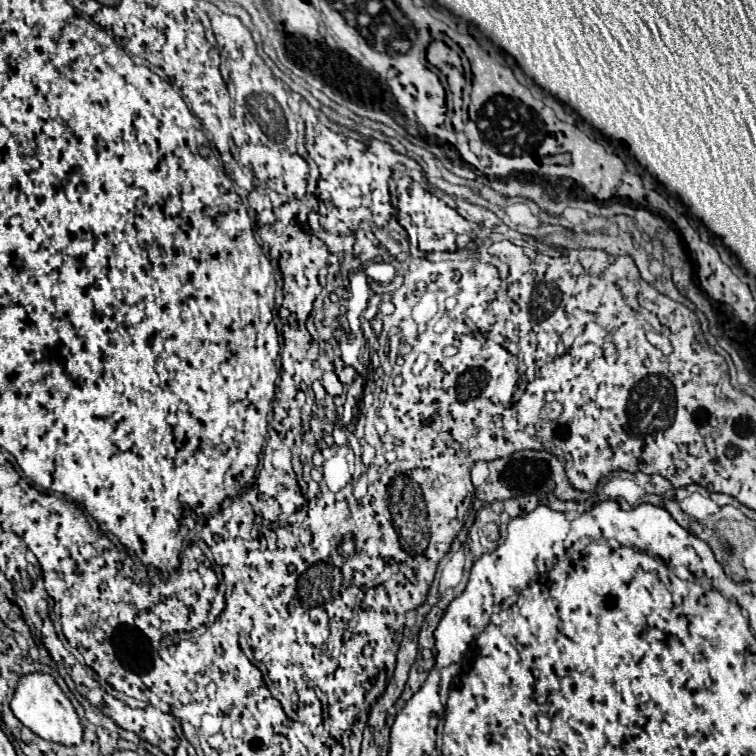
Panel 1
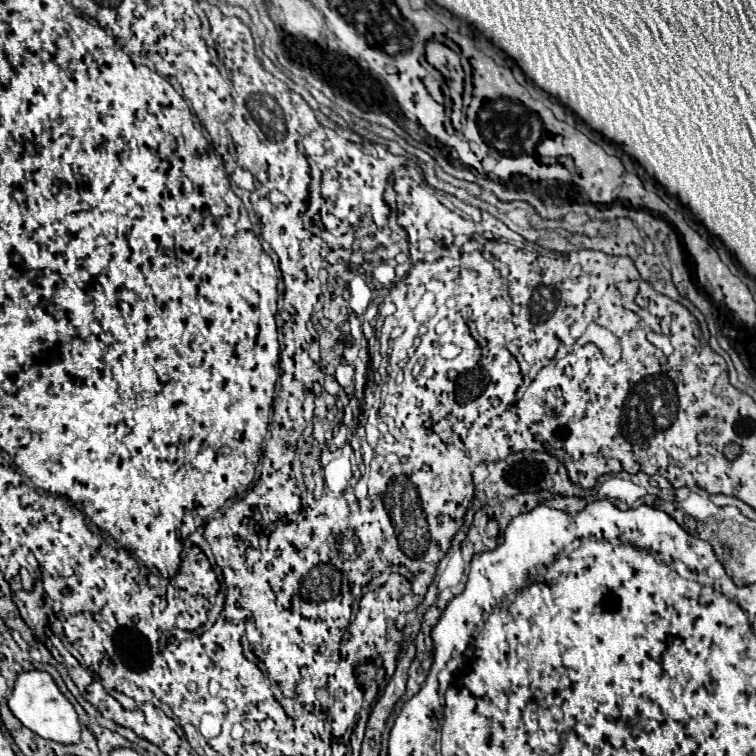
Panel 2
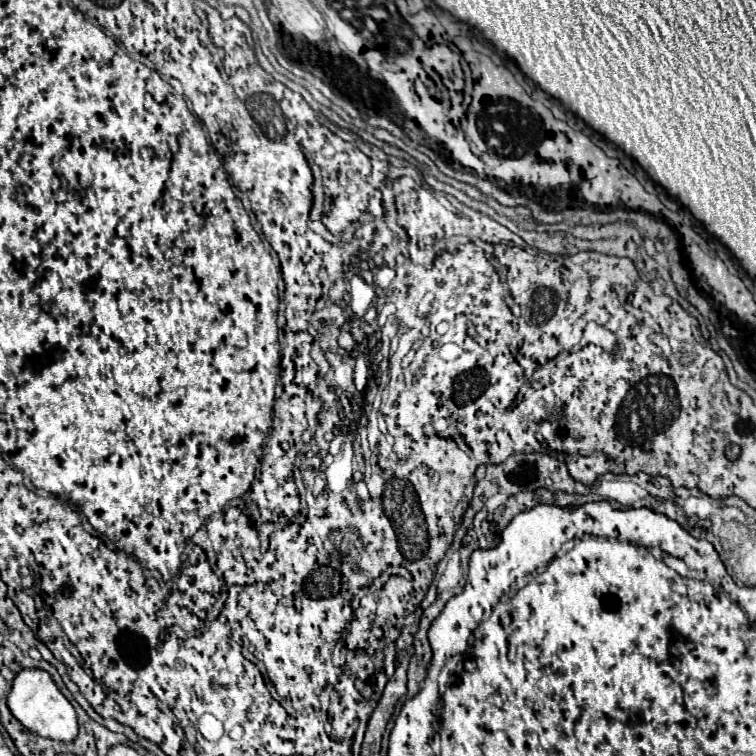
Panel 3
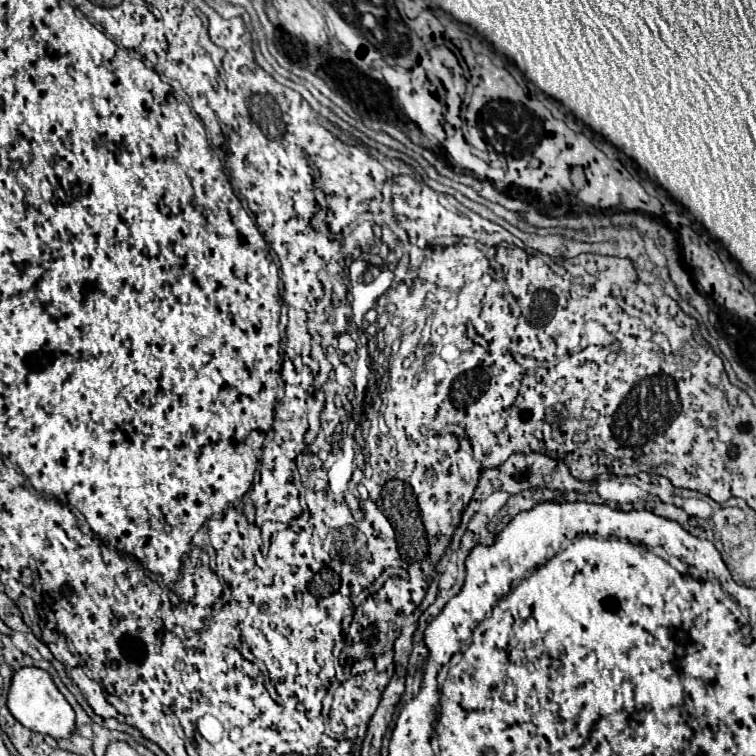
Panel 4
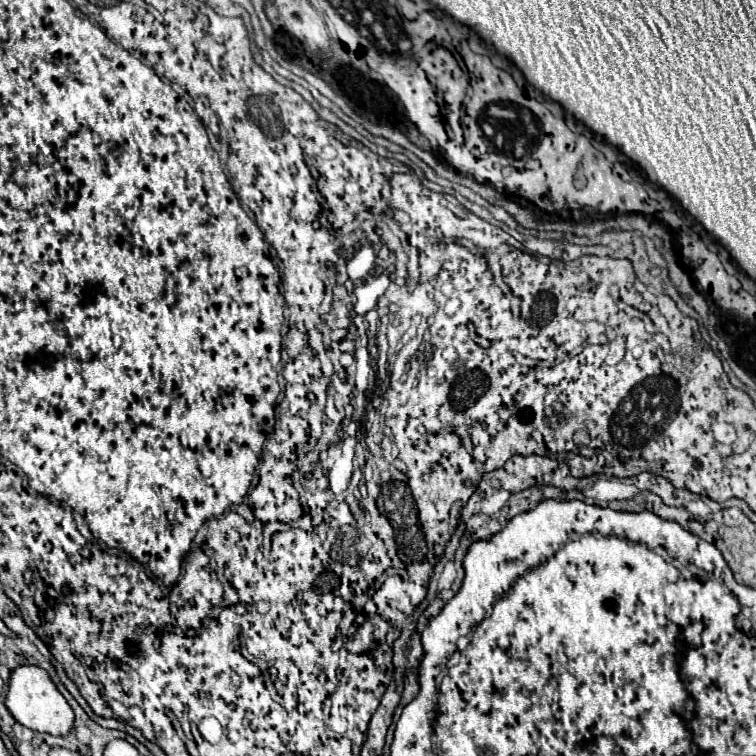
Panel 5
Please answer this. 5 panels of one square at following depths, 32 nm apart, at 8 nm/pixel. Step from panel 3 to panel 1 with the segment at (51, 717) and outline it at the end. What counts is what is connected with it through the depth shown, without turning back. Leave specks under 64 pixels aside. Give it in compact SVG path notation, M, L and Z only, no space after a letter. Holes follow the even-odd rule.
M26 674L20 678L14 700L10 704L14 716L28 726L34 734L38 734L44 740L64 744L64 746L78 746L82 744L82 724L80 718L72 706L72 702L66 698L66 694L60 690L56 680L50 674Z

